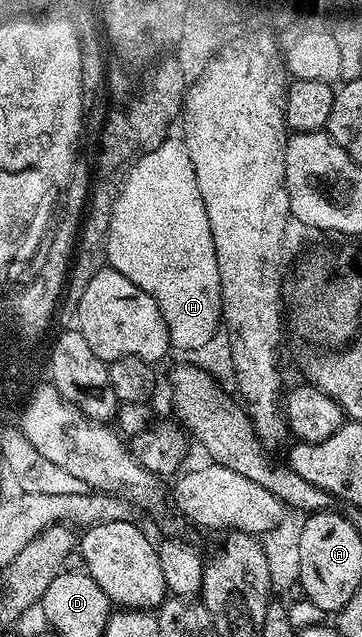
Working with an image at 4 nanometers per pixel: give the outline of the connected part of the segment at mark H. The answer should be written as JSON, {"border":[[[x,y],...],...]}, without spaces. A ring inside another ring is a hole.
{"border":[[[166,139],[137,161],[123,180],[111,206],[107,264],[125,274],[133,286],[145,290],[145,294],[157,302],[157,310],[161,310],[161,318],[165,318],[165,326],[169,330],[172,349],[199,352],[214,338],[215,331],[220,331],[223,303],[217,254],[213,250],[209,218],[197,190],[193,162],[189,162],[189,150],[182,139]]]}

